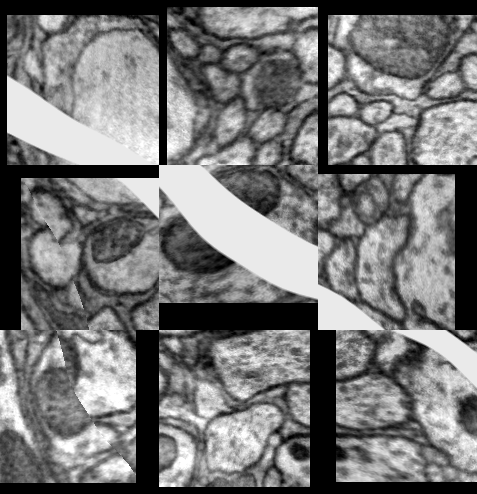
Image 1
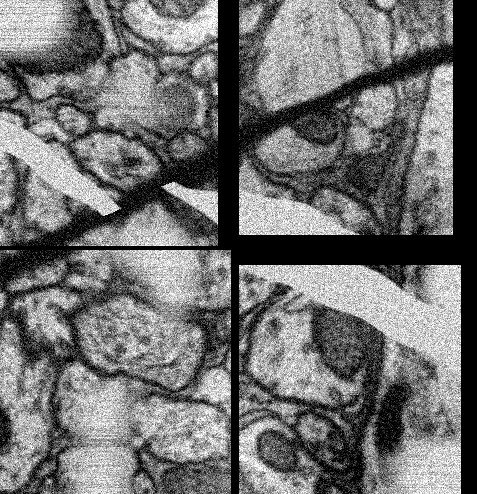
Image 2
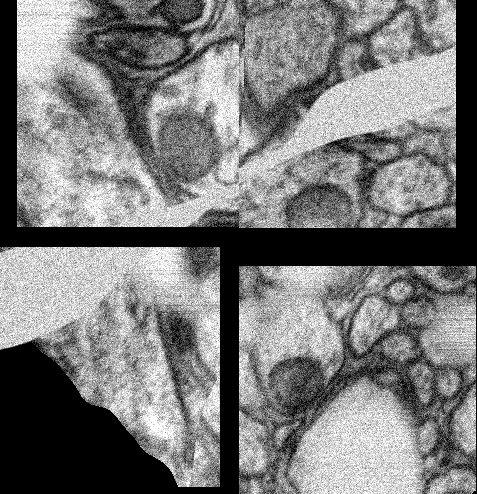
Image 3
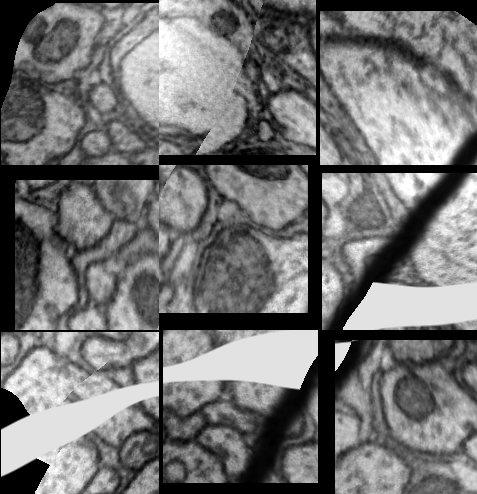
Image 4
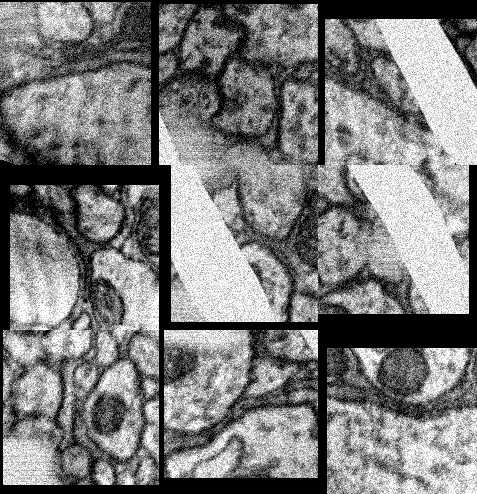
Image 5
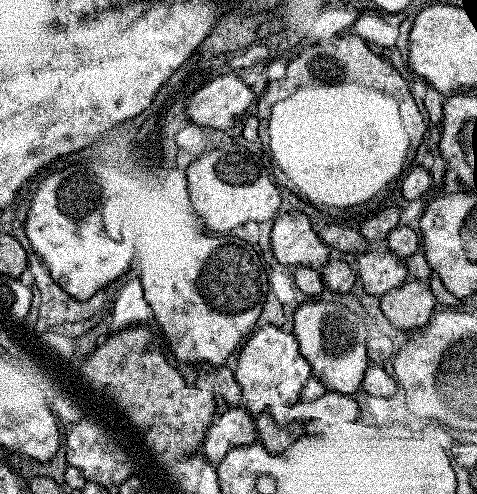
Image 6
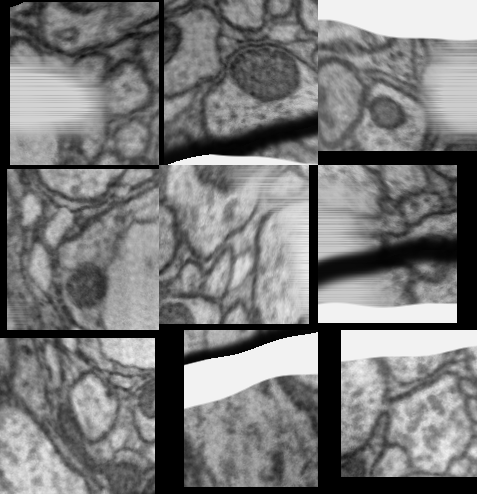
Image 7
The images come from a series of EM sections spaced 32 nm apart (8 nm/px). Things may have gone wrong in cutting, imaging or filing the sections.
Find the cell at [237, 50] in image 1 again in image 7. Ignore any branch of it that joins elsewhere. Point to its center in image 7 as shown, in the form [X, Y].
[91, 71]

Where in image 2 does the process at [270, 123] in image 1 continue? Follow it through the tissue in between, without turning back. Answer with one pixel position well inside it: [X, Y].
[185, 149]

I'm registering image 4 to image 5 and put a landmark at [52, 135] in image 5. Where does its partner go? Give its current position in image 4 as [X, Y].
[388, 80]

